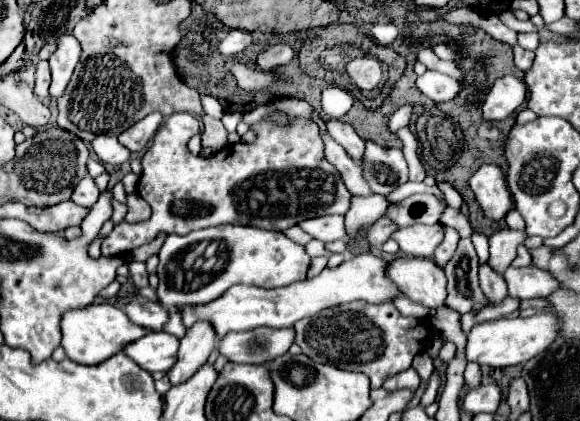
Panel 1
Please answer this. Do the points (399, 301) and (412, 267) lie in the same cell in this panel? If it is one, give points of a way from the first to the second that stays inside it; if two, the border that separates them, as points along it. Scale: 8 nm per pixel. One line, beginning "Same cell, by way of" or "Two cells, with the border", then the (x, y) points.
Two cells, with the border (399, 295), (405, 296), (406, 298), (412, 300), (412, 302), (425, 306), (426, 308), (436, 309)

